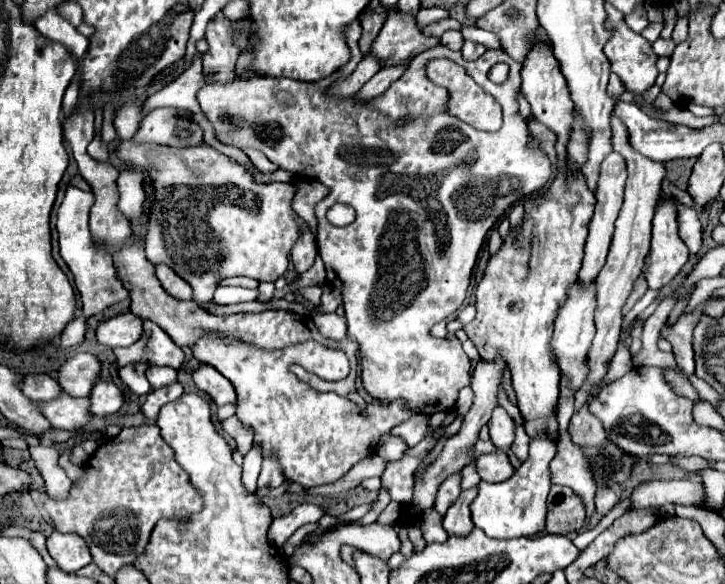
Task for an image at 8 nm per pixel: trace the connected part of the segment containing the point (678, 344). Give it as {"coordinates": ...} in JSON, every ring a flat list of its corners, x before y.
{"coordinates":[[698,306,692,314,684,314,678,318,678,322,672,328,662,328,662,336,672,344,674,356,682,372,694,374,694,352,692,352,692,330,698,322,702,306]]}

